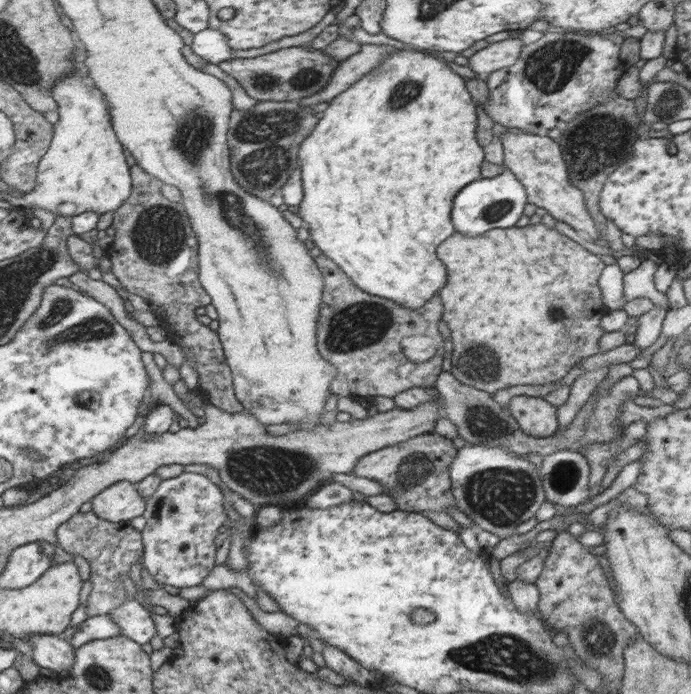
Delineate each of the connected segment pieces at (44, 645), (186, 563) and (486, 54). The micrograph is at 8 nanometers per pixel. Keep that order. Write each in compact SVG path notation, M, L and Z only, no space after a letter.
M34 634L27 639L32 645L33 661L52 671L70 670L74 664L75 648L63 636Z
M184 471L174 478L163 480L153 494L147 499L146 512L143 514L146 519L143 529L144 568L162 585L170 584L179 589L200 585L215 567L216 538L228 520L222 492L207 476Z
M520 33L517 37L489 44L469 57L469 68L477 74L490 74L508 68L518 60L523 46Z

